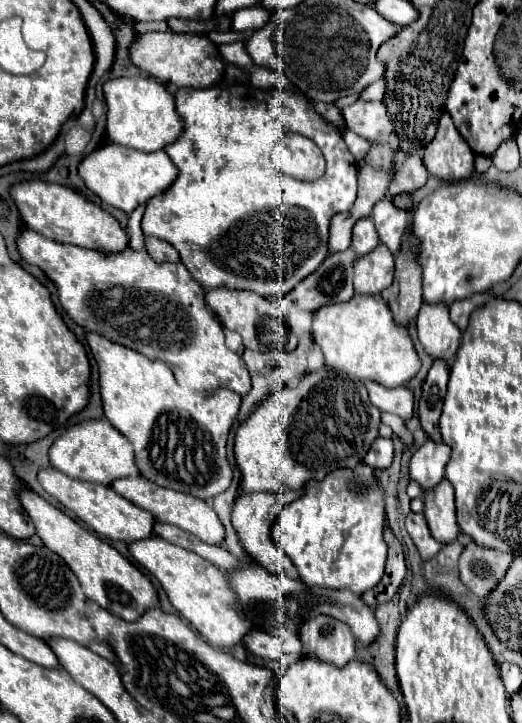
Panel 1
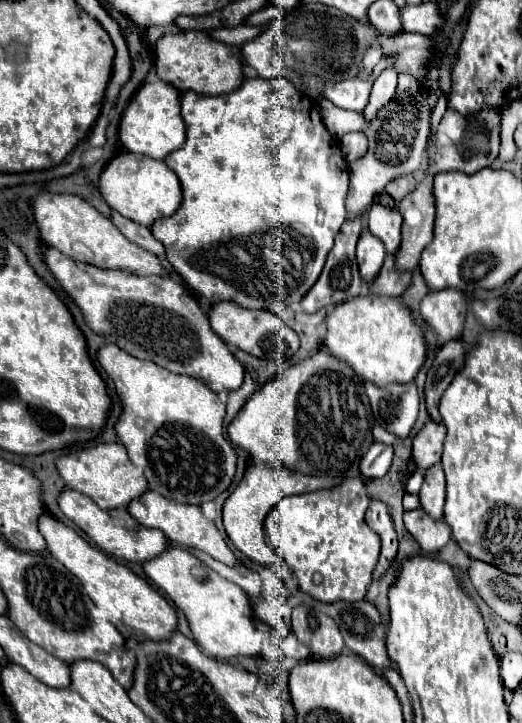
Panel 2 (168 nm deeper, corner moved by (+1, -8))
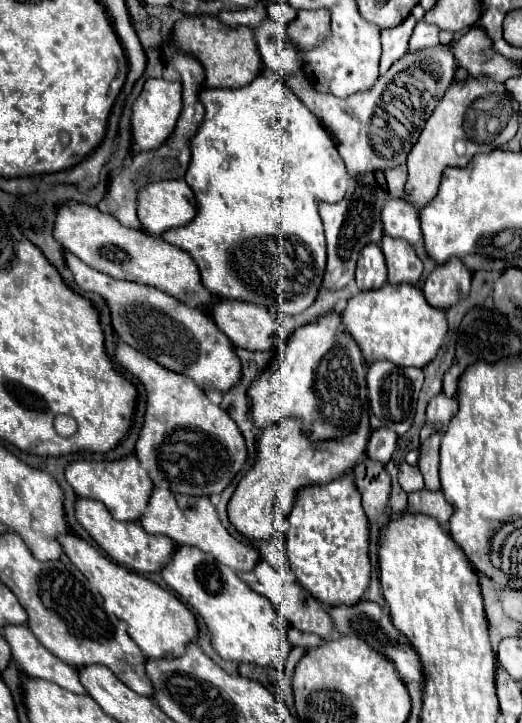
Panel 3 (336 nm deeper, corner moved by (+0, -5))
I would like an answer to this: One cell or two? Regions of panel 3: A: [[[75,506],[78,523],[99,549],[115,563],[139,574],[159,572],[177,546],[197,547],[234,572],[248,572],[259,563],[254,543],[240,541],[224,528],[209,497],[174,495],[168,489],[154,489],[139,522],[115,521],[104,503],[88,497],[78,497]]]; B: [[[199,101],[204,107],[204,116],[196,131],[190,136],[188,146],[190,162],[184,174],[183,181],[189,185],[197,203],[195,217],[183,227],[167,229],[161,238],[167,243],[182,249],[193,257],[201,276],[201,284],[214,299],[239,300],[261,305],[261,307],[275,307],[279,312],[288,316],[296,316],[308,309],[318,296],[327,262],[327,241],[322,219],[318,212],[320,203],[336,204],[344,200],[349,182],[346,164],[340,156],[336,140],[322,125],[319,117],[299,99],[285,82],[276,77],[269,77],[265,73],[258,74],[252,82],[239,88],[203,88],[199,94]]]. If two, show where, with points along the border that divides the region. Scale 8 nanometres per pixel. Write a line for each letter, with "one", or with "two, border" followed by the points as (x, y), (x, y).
A: two, border (139, 521), (139, 524), (148, 532), (167, 536), (177, 545)
B: one

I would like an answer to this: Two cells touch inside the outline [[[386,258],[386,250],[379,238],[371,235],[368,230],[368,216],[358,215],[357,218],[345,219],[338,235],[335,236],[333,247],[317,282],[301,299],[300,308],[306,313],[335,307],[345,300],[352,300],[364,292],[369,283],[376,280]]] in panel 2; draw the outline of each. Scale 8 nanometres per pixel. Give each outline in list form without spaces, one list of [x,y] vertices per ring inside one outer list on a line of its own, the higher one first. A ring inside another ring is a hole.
[[[358,215],[357,218],[345,219],[338,235],[335,236],[333,247],[326,258],[326,262],[317,282],[301,299],[300,308],[306,313],[318,312],[318,310],[335,307],[345,300],[352,300],[364,292],[366,286],[363,283],[361,273],[356,261],[356,245],[362,232],[368,229],[368,216]]]
[[[365,229],[356,245],[356,261],[365,286],[376,280],[385,258],[386,250],[383,242]]]

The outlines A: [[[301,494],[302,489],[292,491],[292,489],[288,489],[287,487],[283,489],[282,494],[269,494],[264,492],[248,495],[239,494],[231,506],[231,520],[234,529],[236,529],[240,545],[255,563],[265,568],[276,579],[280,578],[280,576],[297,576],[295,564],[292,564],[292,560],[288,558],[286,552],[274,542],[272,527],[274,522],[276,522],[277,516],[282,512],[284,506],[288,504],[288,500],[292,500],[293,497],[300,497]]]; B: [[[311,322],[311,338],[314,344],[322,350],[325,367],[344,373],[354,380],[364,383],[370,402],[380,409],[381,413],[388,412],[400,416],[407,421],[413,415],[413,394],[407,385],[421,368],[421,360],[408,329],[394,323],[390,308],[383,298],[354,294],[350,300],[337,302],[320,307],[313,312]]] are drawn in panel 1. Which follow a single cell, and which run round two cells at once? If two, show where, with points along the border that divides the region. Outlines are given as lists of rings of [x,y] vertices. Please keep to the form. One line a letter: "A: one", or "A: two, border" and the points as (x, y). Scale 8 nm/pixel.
A: one
B: two, border (364, 383), (371, 380), (389, 387), (406, 386)

